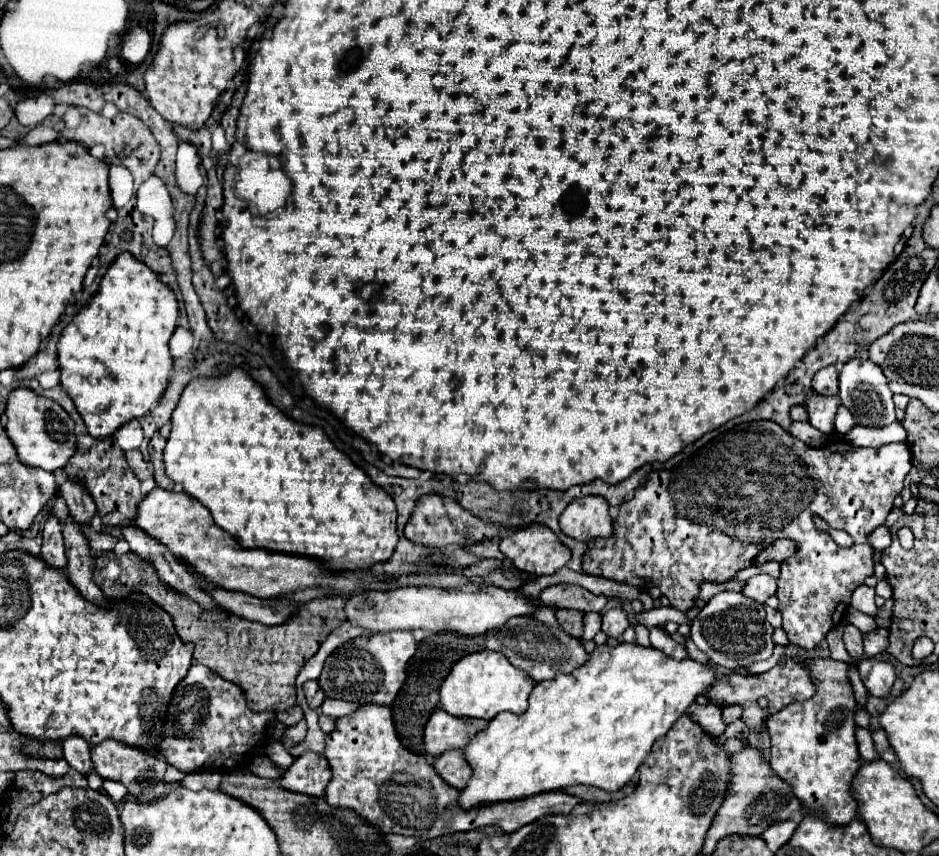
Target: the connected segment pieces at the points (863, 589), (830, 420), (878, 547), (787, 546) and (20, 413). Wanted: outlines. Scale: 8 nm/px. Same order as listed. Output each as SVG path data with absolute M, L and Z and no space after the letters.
M858 586L854 592L852 592L852 600L850 600L850 606L854 610L860 610L868 616L874 616L878 612L876 604L874 604L874 588L870 586Z
M810 392L810 398L806 402L808 408L808 422L822 430L824 434L832 434L834 432L834 418L836 418L836 410L840 406L840 398L838 396L822 396L816 392Z
M886 526L876 528L876 530L870 534L868 542L870 542L870 546L872 546L874 552L882 552L882 550L892 542L892 538L890 538L890 528L886 528Z
M776 540L774 544L770 544L768 548L764 548L758 558L756 558L756 564L764 564L764 562L770 562L770 560L776 560L776 562L784 562L786 558L790 558L792 554L796 552L796 544L792 540Z
M28 388L12 390L8 404L6 404L6 432L10 442L18 452L18 460L26 466L42 468L48 472L60 470L68 464L76 450L76 436L74 436L74 422L72 418L52 400L34 394Z

